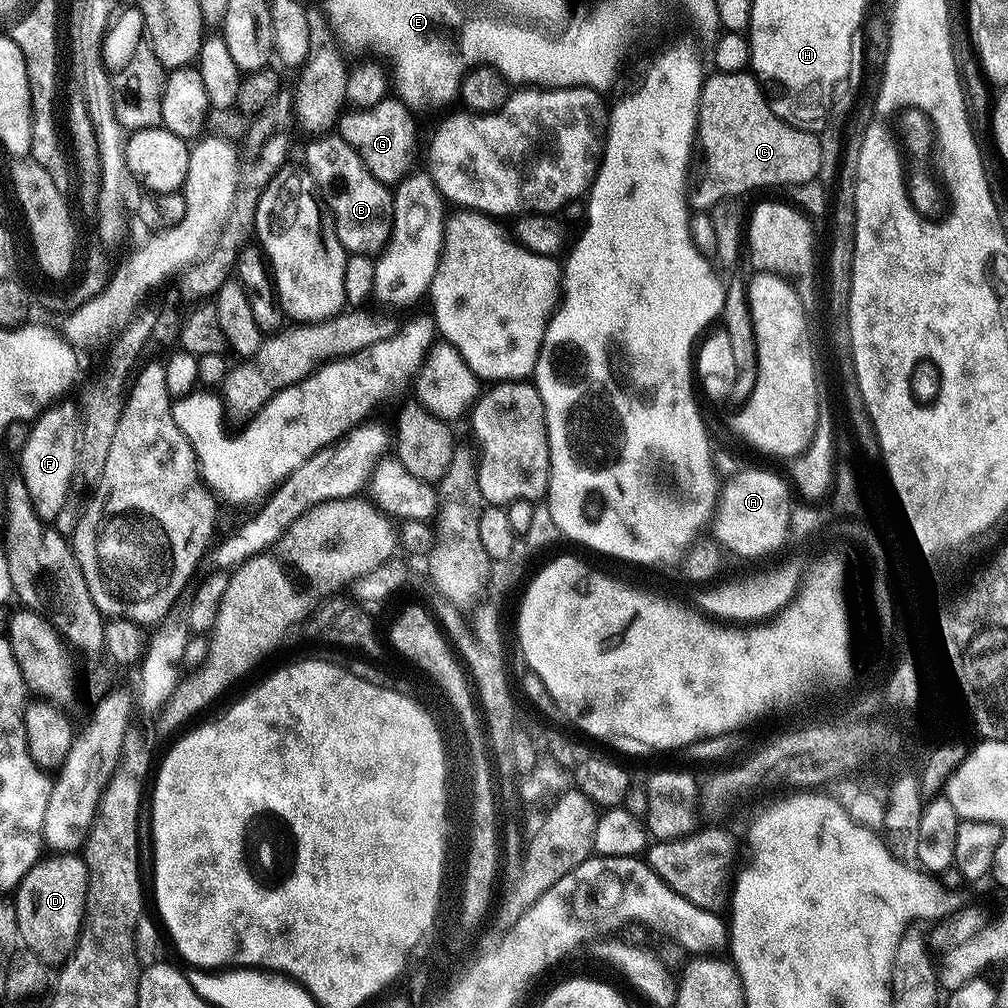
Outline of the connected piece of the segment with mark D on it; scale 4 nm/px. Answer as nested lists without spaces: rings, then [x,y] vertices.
[[[48,854],[43,858],[36,861],[36,865],[30,869],[25,876],[20,879],[20,884],[17,888],[14,889],[14,905],[16,908],[16,916],[17,916],[17,926],[20,931],[20,938],[23,944],[23,947],[27,949],[27,951],[33,952],[39,960],[43,960],[45,965],[53,966],[52,964],[56,964],[55,966],[63,965],[64,961],[71,957],[71,954],[74,949],[76,949],[76,943],[80,940],[80,930],[84,922],[84,907],[86,906],[86,902],[88,901],[88,867],[84,865],[83,859],[79,855],[76,854]]]

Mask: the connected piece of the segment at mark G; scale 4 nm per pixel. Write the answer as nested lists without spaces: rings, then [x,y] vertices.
[[[386,98],[369,108],[352,106],[341,111],[338,134],[343,140],[350,142],[350,146],[354,146],[358,158],[362,158],[366,170],[370,170],[370,174],[374,174],[374,178],[378,178],[378,182],[395,186],[413,169],[412,154],[416,150],[416,120],[412,117],[412,112],[413,109],[399,98]]]

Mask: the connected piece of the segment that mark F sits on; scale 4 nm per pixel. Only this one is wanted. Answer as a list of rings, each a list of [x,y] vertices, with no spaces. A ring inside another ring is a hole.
[[[68,398],[61,399],[31,421],[28,441],[18,454],[19,479],[26,482],[26,490],[30,490],[30,502],[34,502],[36,513],[45,522],[55,521],[56,515],[70,503],[68,491],[73,491],[76,479],[81,427],[81,409],[77,405],[75,408]]]

